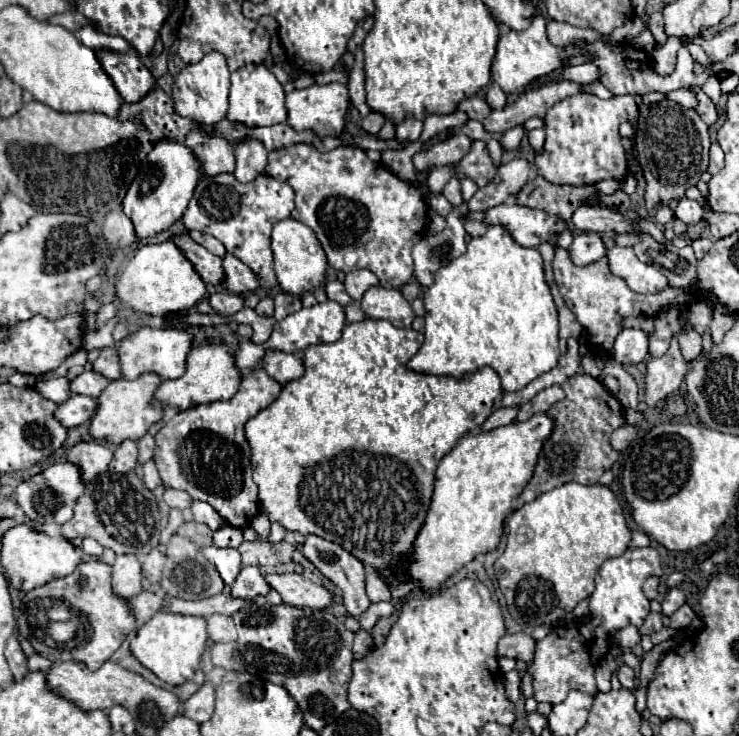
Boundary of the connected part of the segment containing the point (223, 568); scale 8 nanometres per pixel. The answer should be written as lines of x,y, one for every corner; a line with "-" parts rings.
207,546
203,548
203,554
209,562
213,562
223,578
225,584
231,584
239,570
241,570
241,554
235,548
215,548
215,546

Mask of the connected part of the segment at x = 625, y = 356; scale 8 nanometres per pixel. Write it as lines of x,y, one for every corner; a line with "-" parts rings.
623,328
615,338
613,358
619,364
639,364
647,358
649,336
639,328

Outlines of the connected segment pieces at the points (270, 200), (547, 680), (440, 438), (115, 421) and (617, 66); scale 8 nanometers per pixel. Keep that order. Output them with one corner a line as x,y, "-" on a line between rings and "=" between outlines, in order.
233,174
205,176
193,192
189,208
183,214
183,224
187,230
199,230
215,236
229,254
237,256
253,270
261,290
273,290
279,286
279,282
273,268
271,230
279,220
291,216
295,210
293,200
293,188
267,174
261,174
247,184
241,184
=
651,546
629,548
625,554
603,562
595,580
595,592
591,594
591,620
587,624
575,624
571,628
555,626
543,640
537,642
535,660
529,666
529,672
533,674
533,690
537,702
563,702
567,698
567,692
573,688
585,690
587,694
597,694
593,670
597,662
607,654
607,648
603,644
609,640
609,634
625,626
641,628
645,618
649,616
649,600
643,596
641,590
643,582
649,576
663,576
659,552
=
365,318
363,322
347,324
345,330
343,330
343,336
337,342
307,346
305,352
303,352
305,374
299,380
293,380
293,382
285,384
279,398
245,424
245,436
249,440
251,452
253,452
251,454
253,480
259,486
261,510
269,516
269,520
279,522
287,530
301,532
301,534
315,534
315,536
321,536
329,542
335,542
335,544
343,546
349,554
359,558
365,566
373,568
385,580
385,584
391,590
391,598
394,602
417,590
417,582
405,574
405,566
411,560
415,538
421,532
421,526
425,522
425,516
427,516
427,510
429,510
429,504
431,504
431,498
433,498
437,464
441,462
441,458
445,454
449,454
453,450
453,446
459,442
459,438
463,438
467,432
477,430
487,420
487,416
493,412
491,408
495,406
495,402
503,394
501,378
491,366
485,366
485,368
481,368
473,374
467,374
463,378
429,376
429,374
417,374
417,372
409,370
407,362
411,360
413,354
417,353
423,340
423,334
412,328
395,328
387,320
=
155,372
141,374
137,380
117,378
97,398
97,412
91,418
91,434
97,440
121,444
123,440
139,440
147,430
163,418
163,404
155,398
155,390
161,384
161,376
=
601,40
597,42
591,42
589,44
589,50
593,50
597,54
597,64
599,70
603,72
603,78
601,82
613,92
613,94
631,94
631,96
645,96
649,92
669,92
669,90
675,90
675,88
683,88
683,86
701,86
709,74
703,72
703,74
694,74
693,72
693,59
687,51
686,47
679,49
677,53
678,64
676,70
667,76
659,76
653,72
651,68
651,62
649,62
649,54
645,54
643,50
637,50
635,46
631,44
617,44
613,48
605,46

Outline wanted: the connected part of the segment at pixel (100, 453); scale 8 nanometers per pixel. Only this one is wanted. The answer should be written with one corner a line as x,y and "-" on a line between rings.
95,440
79,442
67,450
67,460
81,466
83,482
89,482
97,474
101,474
101,470
107,470
111,458
113,458
113,450

